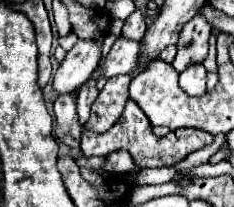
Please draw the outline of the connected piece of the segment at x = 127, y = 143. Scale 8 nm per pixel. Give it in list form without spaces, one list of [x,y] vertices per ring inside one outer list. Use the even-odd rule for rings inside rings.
[[[130,100],[126,104],[122,116],[118,118],[118,122],[108,132],[94,134],[90,130],[84,130],[80,148],[82,148],[84,156],[102,156],[102,154],[110,154],[110,152],[116,152],[116,150],[126,150],[126,152],[132,154],[138,168],[160,168],[160,166],[172,166],[178,160],[182,160],[184,156],[188,156],[190,152],[194,152],[194,150],[198,150],[202,146],[208,146],[212,142],[214,142],[212,134],[206,134],[204,130],[194,130],[194,128],[174,130],[174,132],[168,132],[162,138],[154,136],[146,114],[142,114],[138,104],[134,100]]]

